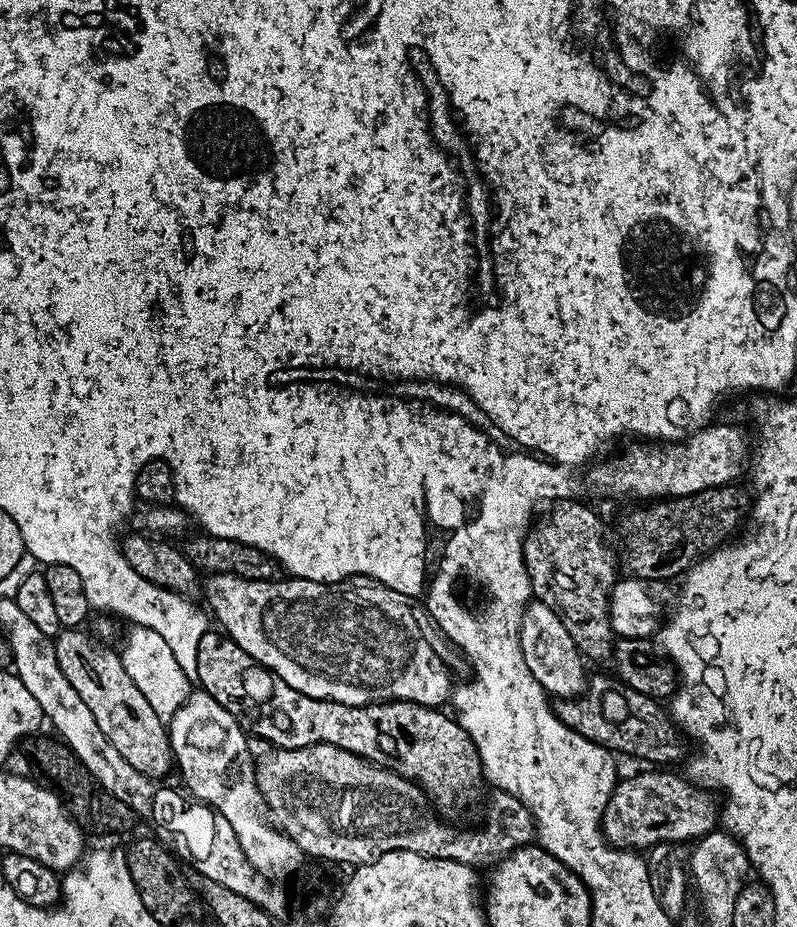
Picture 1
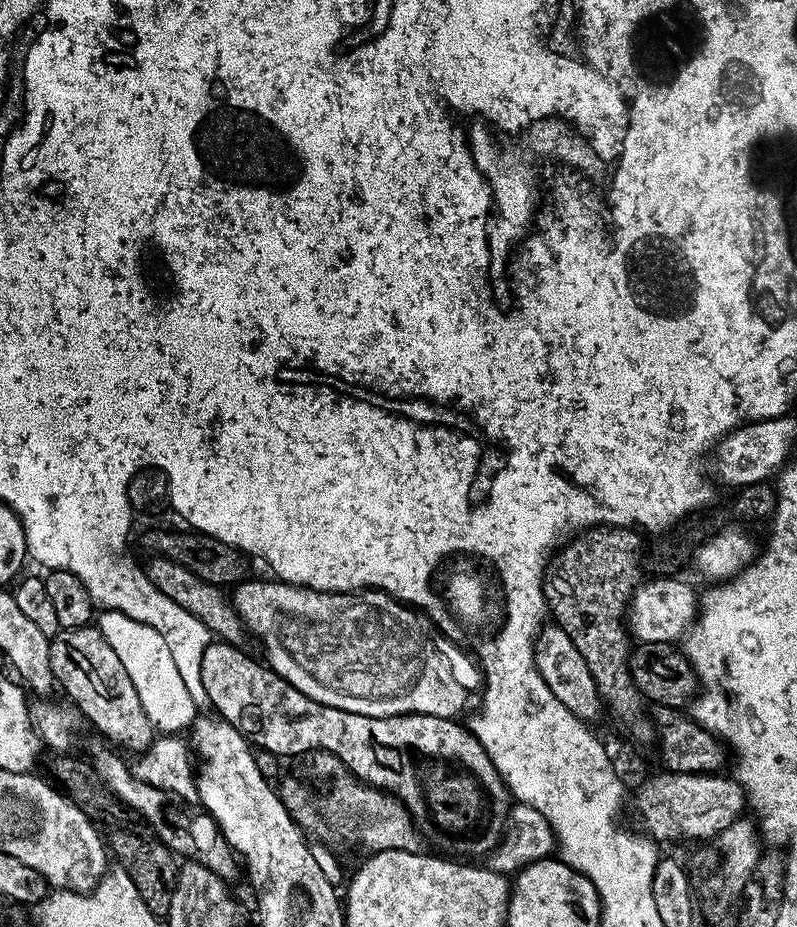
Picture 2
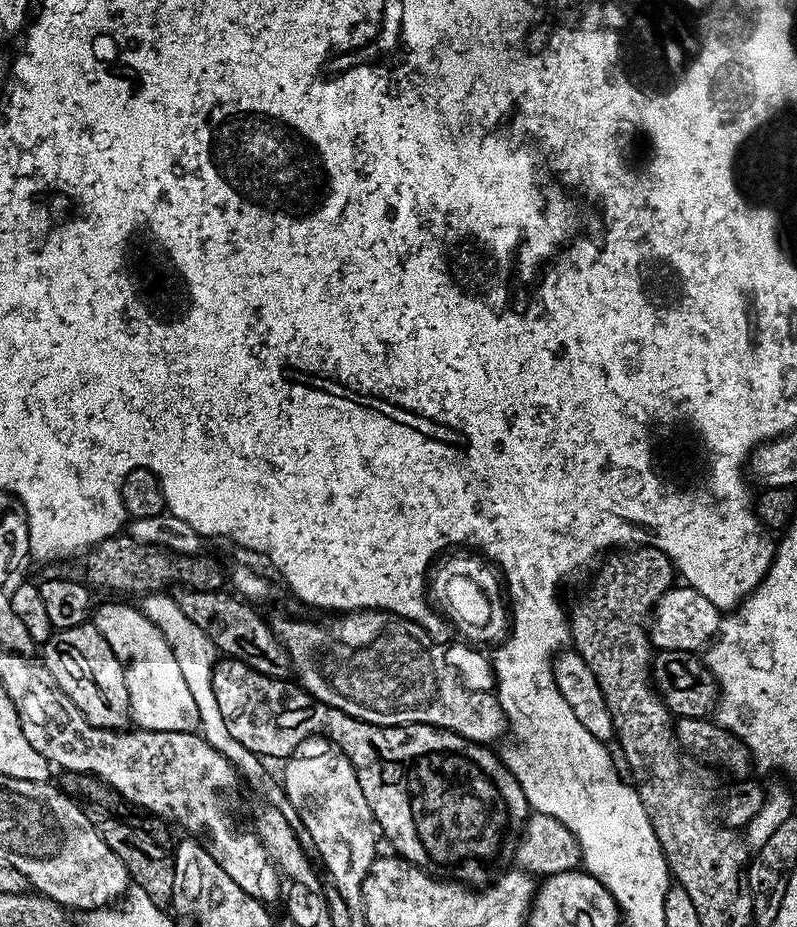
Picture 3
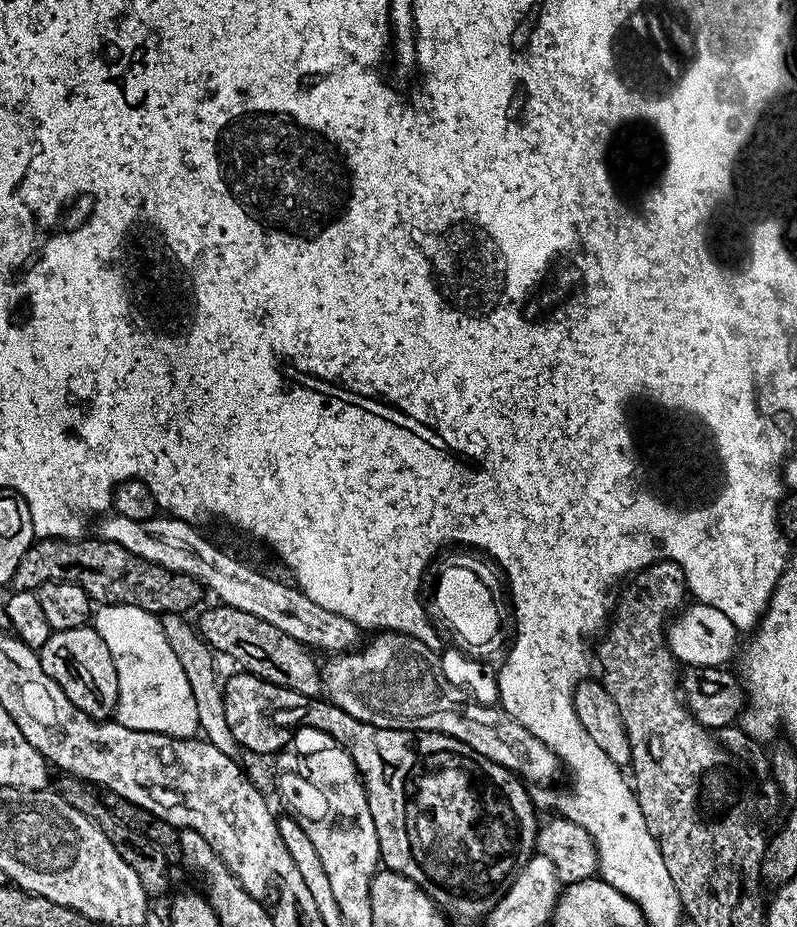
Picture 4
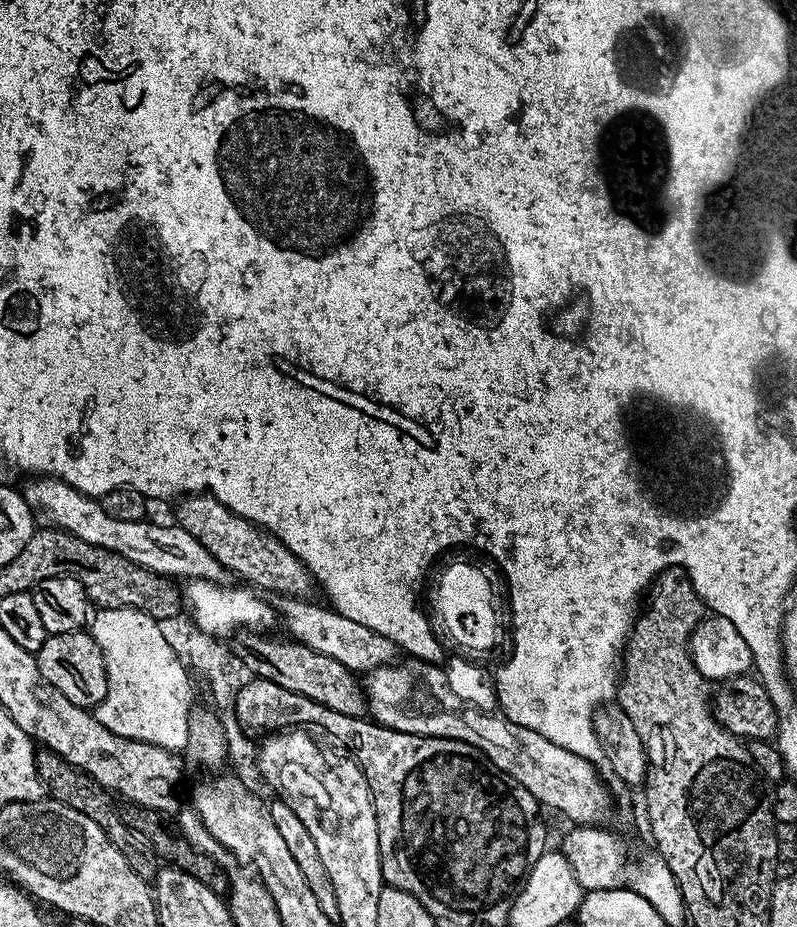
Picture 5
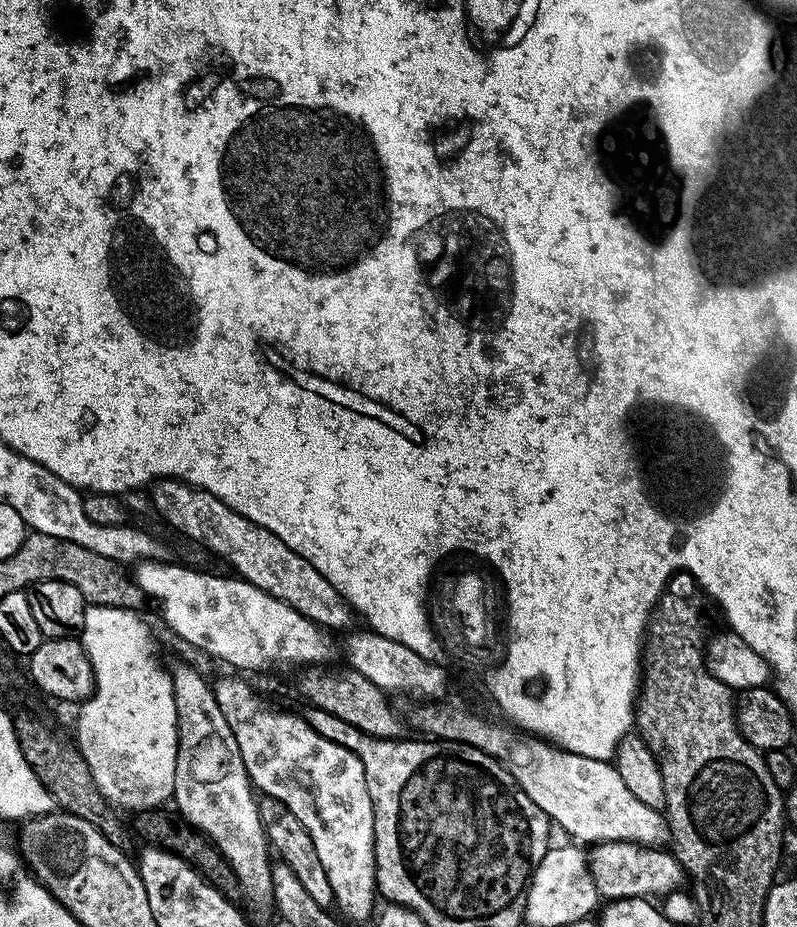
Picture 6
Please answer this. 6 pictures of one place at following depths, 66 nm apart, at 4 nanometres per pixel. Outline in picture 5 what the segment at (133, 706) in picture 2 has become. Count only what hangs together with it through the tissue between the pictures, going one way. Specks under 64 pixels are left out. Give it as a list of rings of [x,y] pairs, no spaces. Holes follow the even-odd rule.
[[[81,630],[70,634],[49,636],[42,650],[35,653],[38,670],[44,683],[54,686],[70,702],[79,708],[95,709],[106,698],[108,679],[106,678],[106,662],[98,642],[92,637],[91,631]]]

